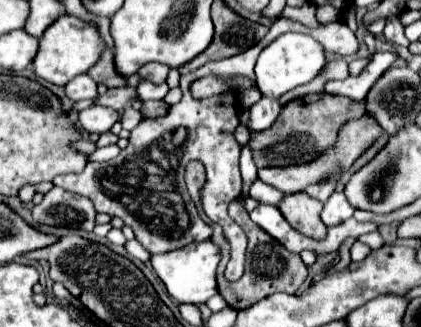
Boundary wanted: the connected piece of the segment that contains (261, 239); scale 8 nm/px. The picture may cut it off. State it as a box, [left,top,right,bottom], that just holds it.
[211,198,307,310]

